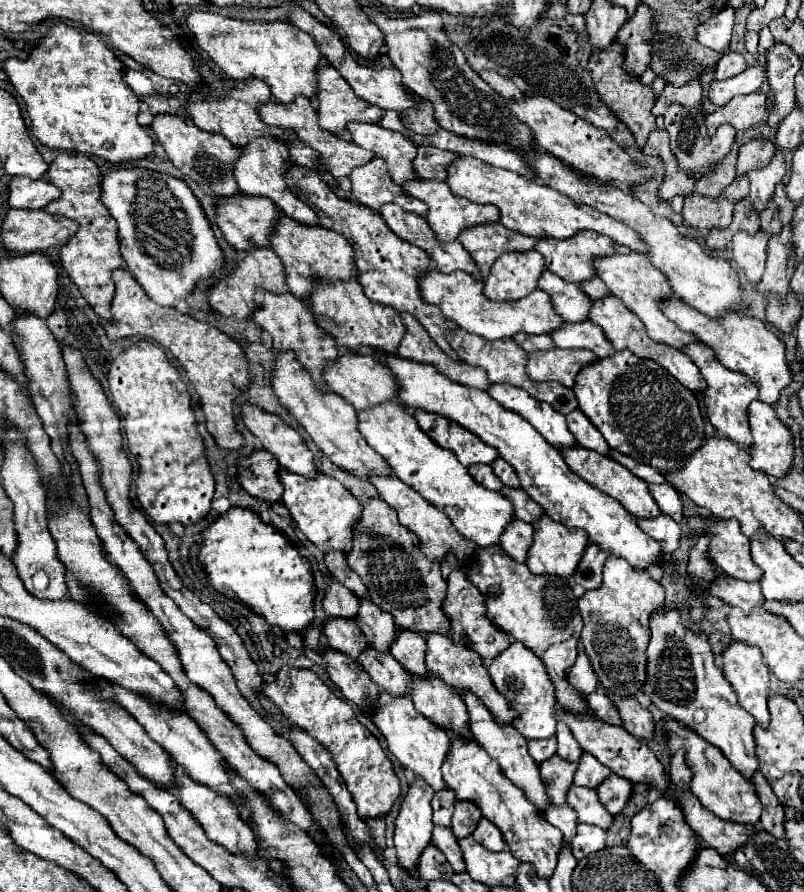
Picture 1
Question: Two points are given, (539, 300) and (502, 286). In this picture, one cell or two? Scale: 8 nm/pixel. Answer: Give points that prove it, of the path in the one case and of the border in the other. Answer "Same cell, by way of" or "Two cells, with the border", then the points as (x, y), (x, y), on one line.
Two cells, with the border (484, 283), (483, 294), (489, 300), (494, 300), (495, 302), (522, 300), (538, 287)

